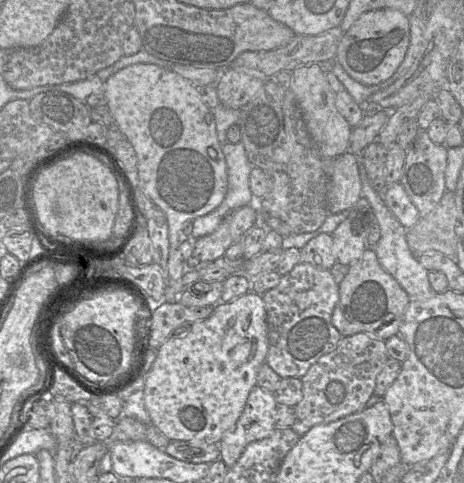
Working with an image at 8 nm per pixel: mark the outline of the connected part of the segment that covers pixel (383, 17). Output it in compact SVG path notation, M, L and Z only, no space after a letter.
M395 9L364 13L339 37L336 61L357 82L377 85L390 78L403 62L410 42L409 17Z

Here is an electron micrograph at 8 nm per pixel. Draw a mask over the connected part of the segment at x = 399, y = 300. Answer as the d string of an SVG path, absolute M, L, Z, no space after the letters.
M366 249L339 284L339 301L332 314L332 324L342 337L366 333L386 341L398 335L410 298L400 284L380 265L373 249Z

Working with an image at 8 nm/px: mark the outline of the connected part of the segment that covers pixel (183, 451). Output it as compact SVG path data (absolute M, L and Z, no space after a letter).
M173 440L163 449L169 456L194 464L212 463L220 458L219 445L200 440Z

